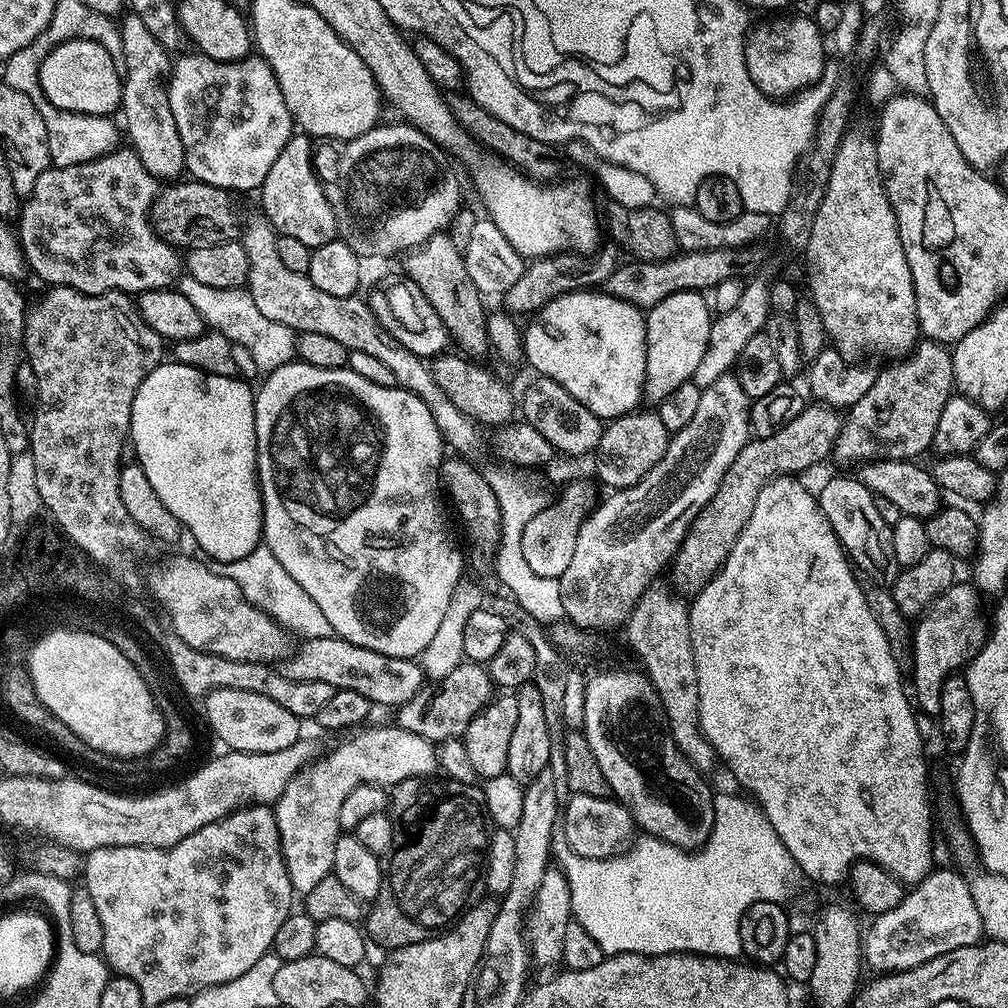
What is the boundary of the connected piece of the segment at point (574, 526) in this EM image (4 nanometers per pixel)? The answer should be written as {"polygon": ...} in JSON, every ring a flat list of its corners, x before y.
{"polygon":[[574,480,568,483,556,499,530,519,522,530,522,554,534,574,542,577,559,579,570,566,571,556,574,555,577,531,584,524,585,518,598,502,595,488,584,480]]}

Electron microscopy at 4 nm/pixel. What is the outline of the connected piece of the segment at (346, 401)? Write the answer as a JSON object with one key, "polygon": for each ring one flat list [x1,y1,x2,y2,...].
{"polygon":[[293,362,278,366,278,370,267,373,263,380,264,385,257,387,254,392,256,474,260,482,260,501,264,507,263,543,278,558,278,562,282,562,283,568,290,573,290,578,294,578,294,582,298,582,298,586,302,586,302,590,306,590,306,594,310,594,310,598,318,602,335,635,346,642,354,642,354,646,366,646,366,650,374,650,378,654,407,660,419,657,434,634,438,633,438,626,446,615,446,608,450,606,451,595,466,572,465,553,461,545,460,548,456,545,456,540,448,529,449,513,442,499,440,482,440,466,446,459,446,445,440,437,438,422,434,422,434,414,430,414,426,402,413,392,399,386,374,386,374,382,366,382,362,374,354,374,346,366,323,369,322,366]]}

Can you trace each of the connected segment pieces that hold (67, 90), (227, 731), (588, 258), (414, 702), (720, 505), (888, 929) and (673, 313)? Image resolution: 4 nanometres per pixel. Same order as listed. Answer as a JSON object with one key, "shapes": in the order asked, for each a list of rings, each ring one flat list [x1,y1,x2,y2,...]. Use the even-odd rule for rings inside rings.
{"shapes":[[[70,39,52,48,39,66,39,82,47,100,58,109,107,117,121,109,122,74,109,51,92,39]],[[216,688,203,697,202,704,213,734,225,744,225,749,233,752,274,754,276,750,294,746,294,742,301,739,301,717,290,714,290,710,278,706,278,702,270,698,262,698,262,694,254,694,250,690]],[[600,246,591,254,582,252,557,252,554,255,535,257,524,269,518,282,502,295,503,307,515,316,534,314,556,297,567,292,592,290,603,285,610,274,622,263,621,249,616,246],[620,251,620,252,619,252]],[[463,662,446,677,421,688,410,702,399,705,395,723,410,730,410,734,418,734,433,742,455,740,463,737,474,714,481,712,492,699,494,683,487,667,480,662]],[[812,402,800,411,794,422,782,426,778,434,749,439,748,444,738,450,738,458,730,462,730,470,726,470,714,498,710,498,710,502,702,506,689,526,684,541,676,551,676,559,670,565,671,587,688,598,695,597,696,593,702,591,726,562,730,550,734,550,738,534,742,534,746,522,750,522,750,514,754,514,754,502,758,502,762,486,766,486,776,476,804,474,800,472,829,459,840,433,841,423,842,416,837,409]],[[933,869,920,884,911,887,893,910,875,917,862,940,865,963,877,973,905,972,940,954,983,939,984,927,967,879,952,870]],[[675,292,670,298,662,298,658,306,647,309,645,401,664,400,666,394,674,394,678,386,691,381,694,370,702,366,702,354,706,354,706,342,710,342,713,319,709,301,698,292]]]}

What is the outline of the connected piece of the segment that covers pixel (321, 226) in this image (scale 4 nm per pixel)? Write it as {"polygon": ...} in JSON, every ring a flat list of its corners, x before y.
{"polygon":[[292,135,286,142,286,146,282,146,282,154,278,154,274,166,270,166,270,174,266,174,266,178,260,183,258,189,260,204,264,207,261,208,262,214,272,223,272,227,276,229,277,233,293,237,296,241,301,241,303,245,311,249,326,246,326,242,337,239,338,236,334,210,326,198,324,187,321,186,319,178,316,176,316,167,312,161,313,151,313,141,307,135]]}

